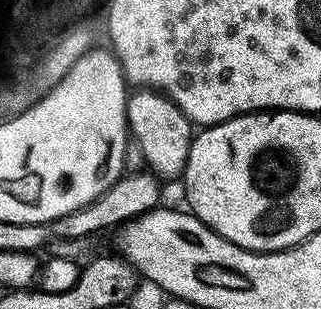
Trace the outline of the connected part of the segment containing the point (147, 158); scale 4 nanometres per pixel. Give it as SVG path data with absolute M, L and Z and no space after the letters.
M149 88L135 90L126 100L126 119L129 134L142 147L145 164L156 177L165 179L185 172L194 125L174 102Z

